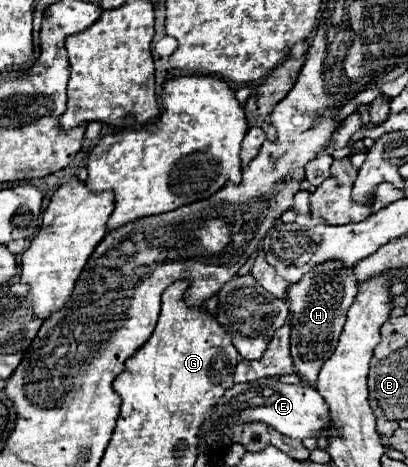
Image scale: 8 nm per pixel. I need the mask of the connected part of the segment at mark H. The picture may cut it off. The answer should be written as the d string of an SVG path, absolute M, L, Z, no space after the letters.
M337 262L321 264L321 268L313 268L313 272L307 272L297 284L289 286L287 302L291 308L291 356L295 372L309 386L317 382L321 364L329 360L333 348L337 346L341 328L345 324L345 312L353 304L357 288L359 284L353 280L353 266L345 268Z

